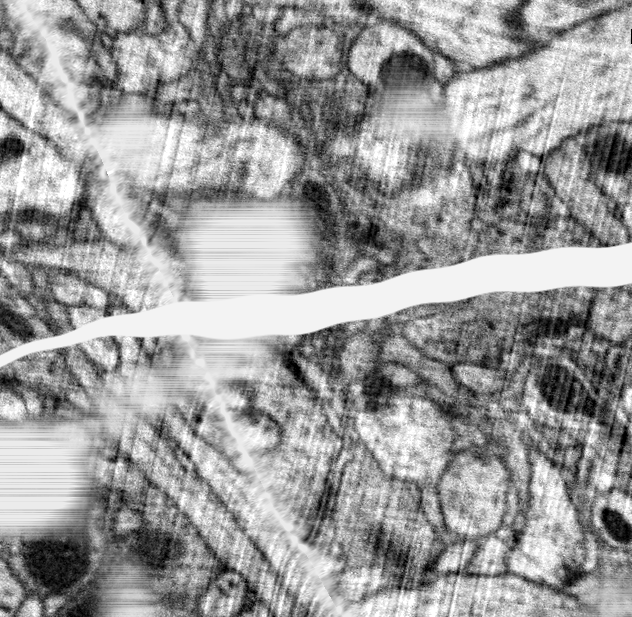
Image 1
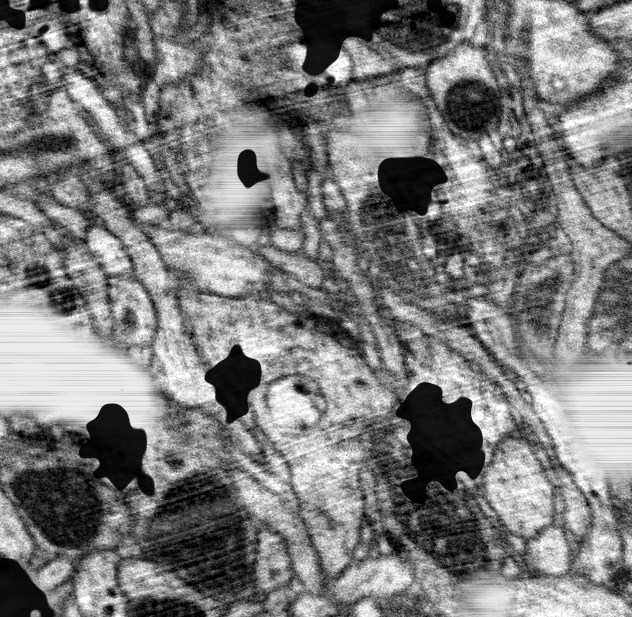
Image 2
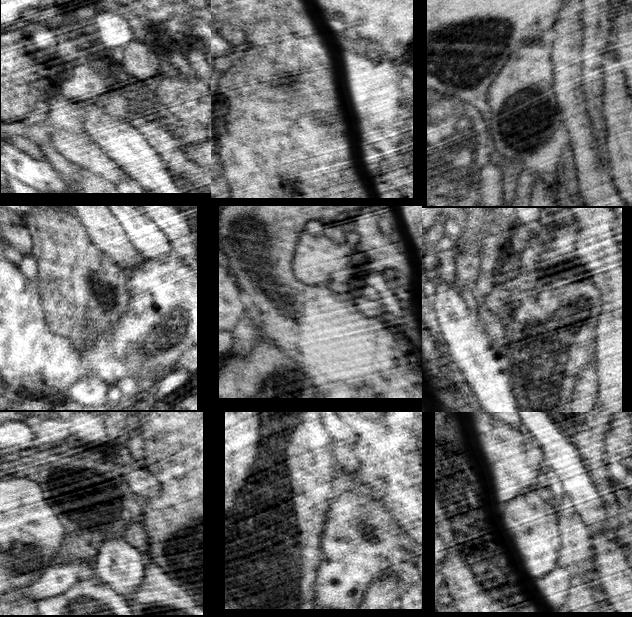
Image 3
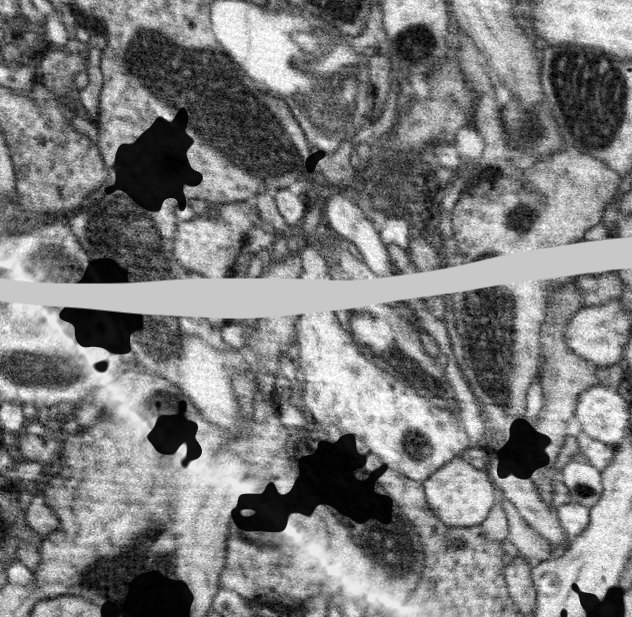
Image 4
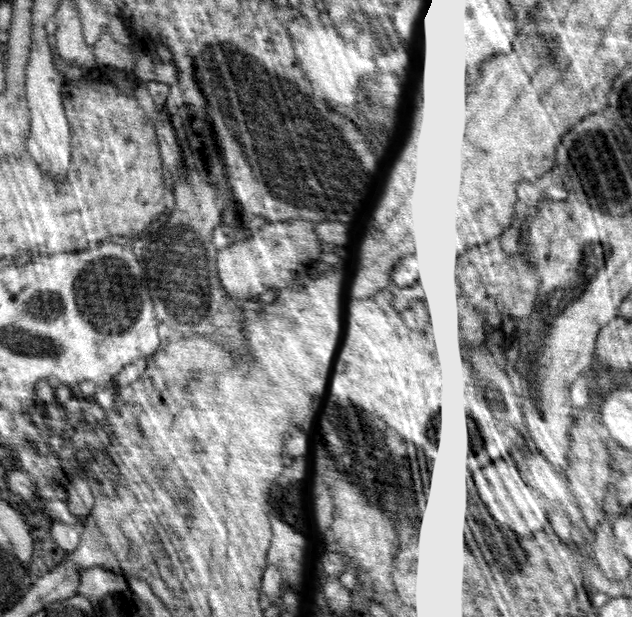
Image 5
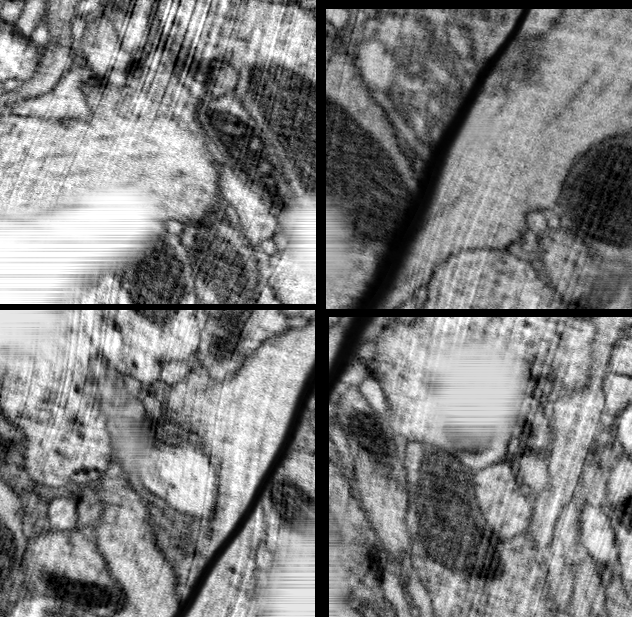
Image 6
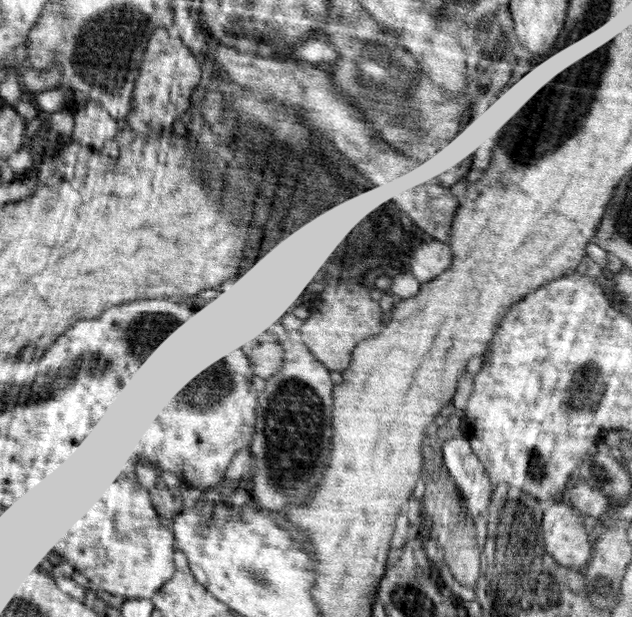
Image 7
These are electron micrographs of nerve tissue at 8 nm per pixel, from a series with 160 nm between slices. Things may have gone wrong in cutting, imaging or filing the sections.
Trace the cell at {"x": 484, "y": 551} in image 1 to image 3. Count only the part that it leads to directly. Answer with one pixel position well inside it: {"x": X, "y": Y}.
{"x": 553, "y": 592}

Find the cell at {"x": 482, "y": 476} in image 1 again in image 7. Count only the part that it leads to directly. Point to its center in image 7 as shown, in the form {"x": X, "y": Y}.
{"x": 564, "y": 534}

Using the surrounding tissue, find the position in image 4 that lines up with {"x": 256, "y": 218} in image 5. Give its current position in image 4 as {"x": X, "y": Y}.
{"x": 208, "y": 196}

